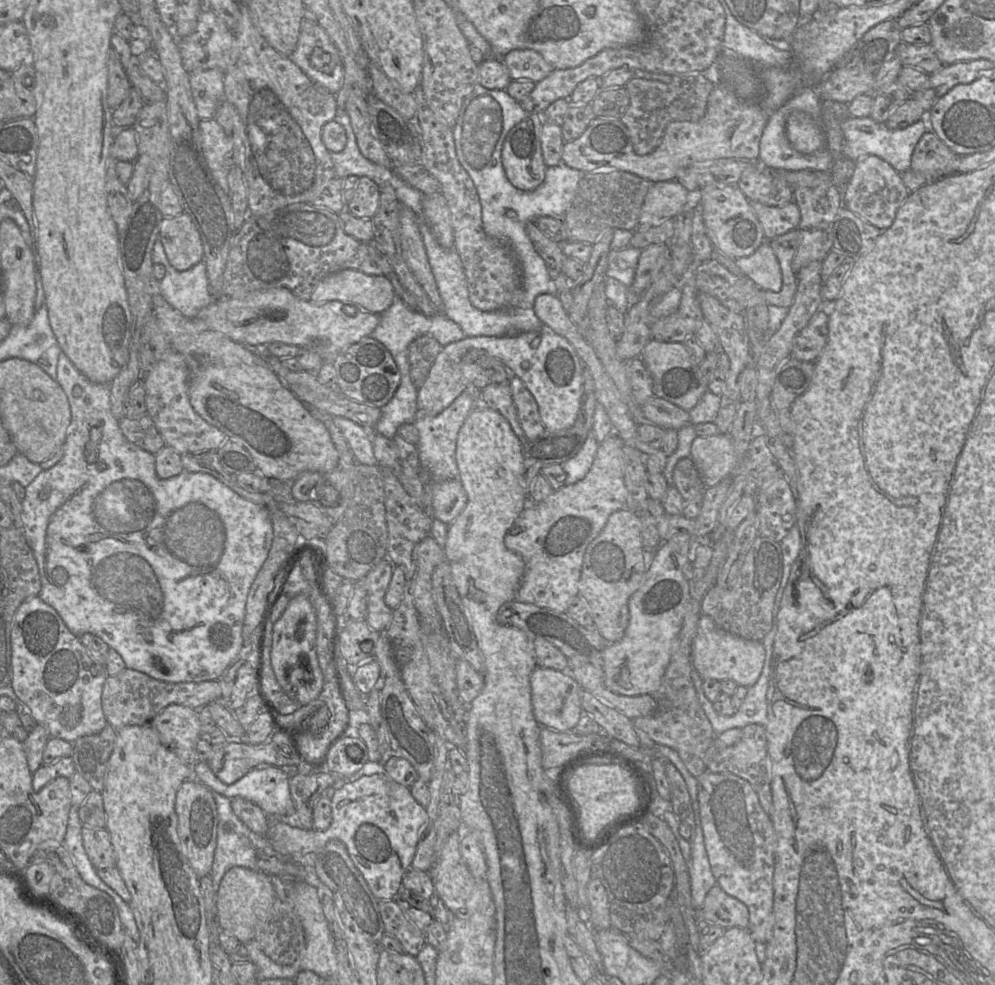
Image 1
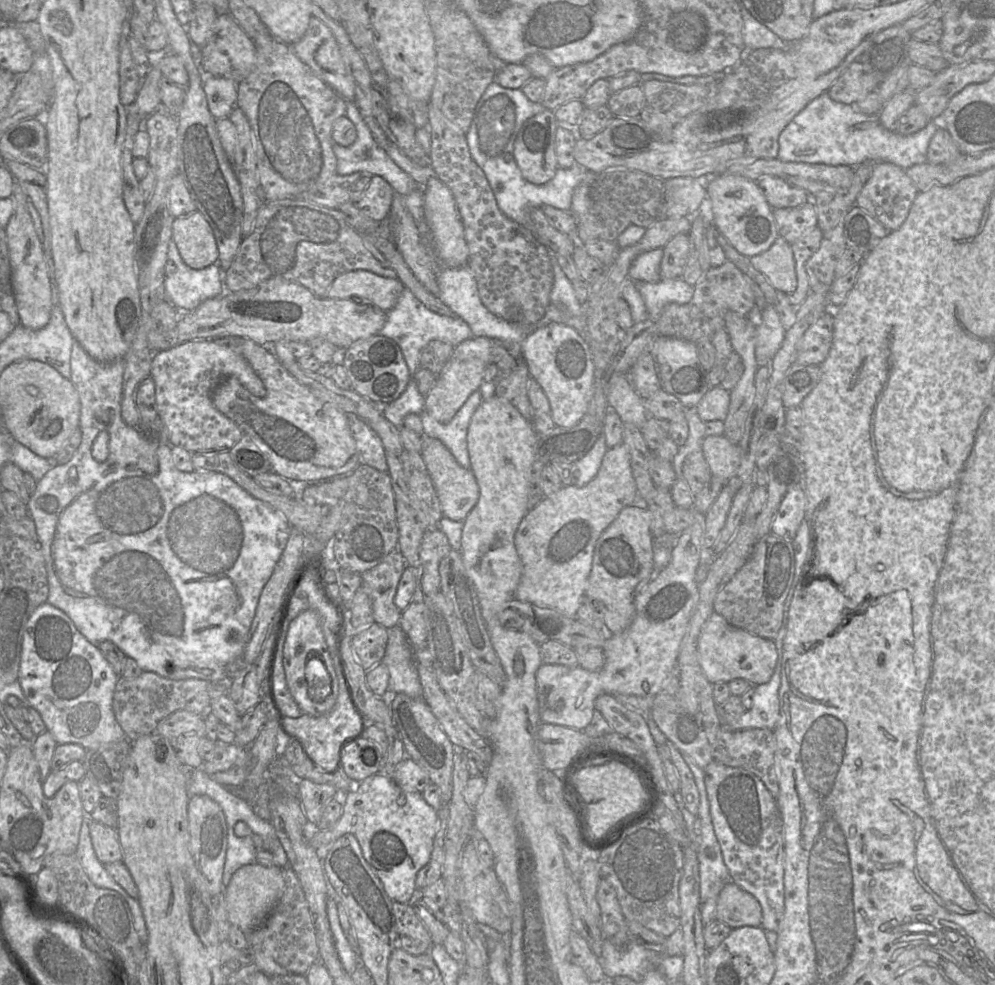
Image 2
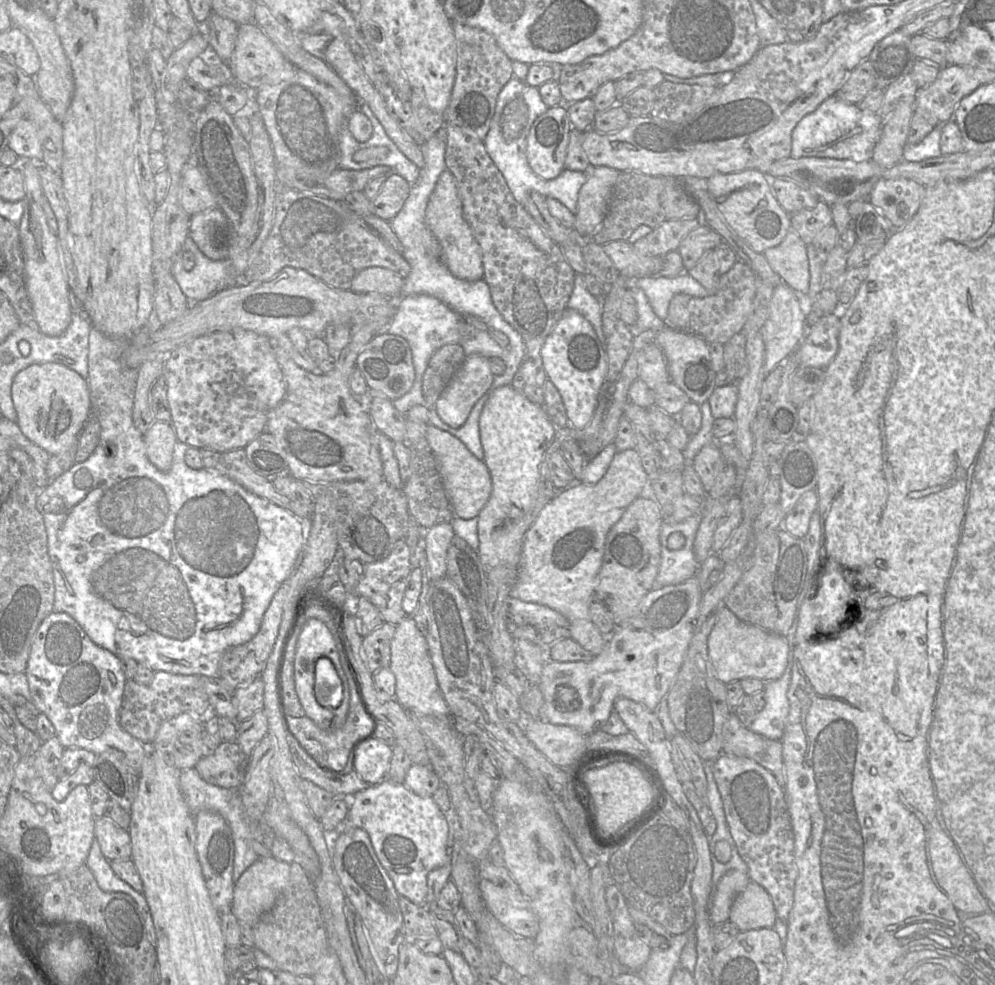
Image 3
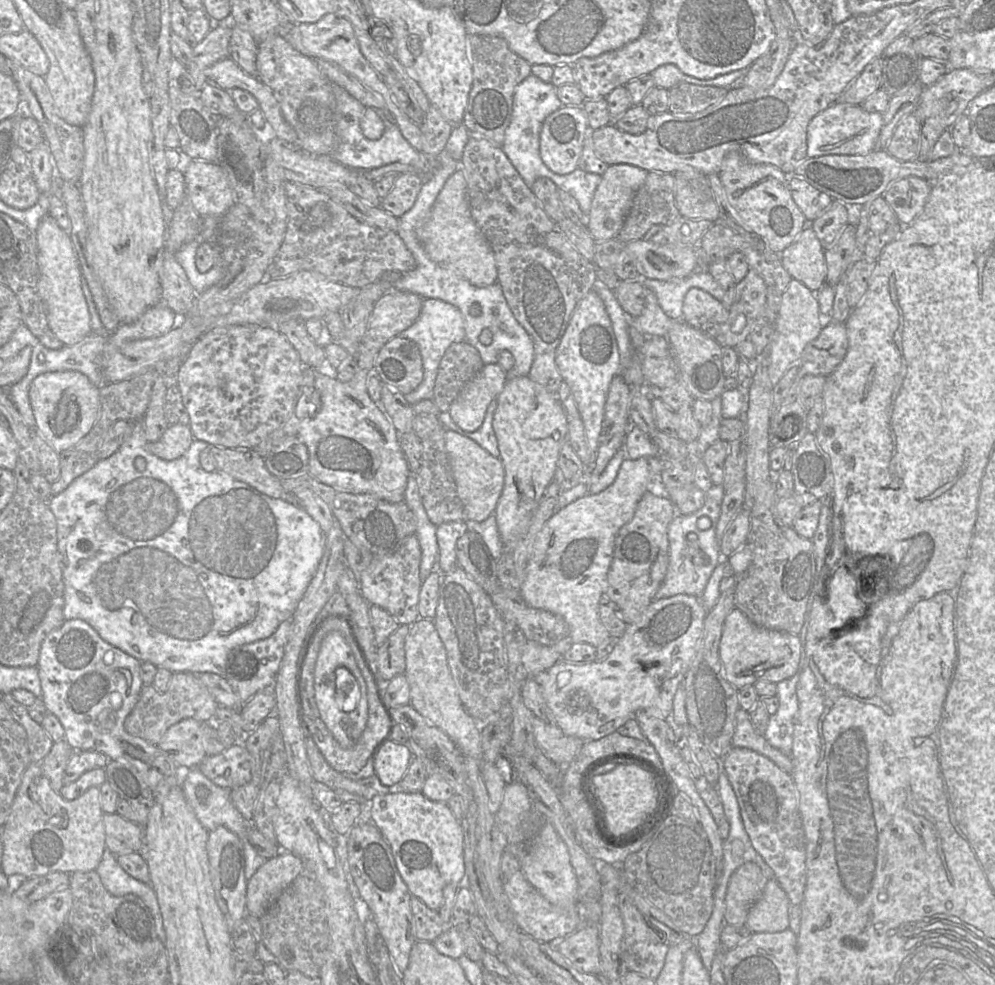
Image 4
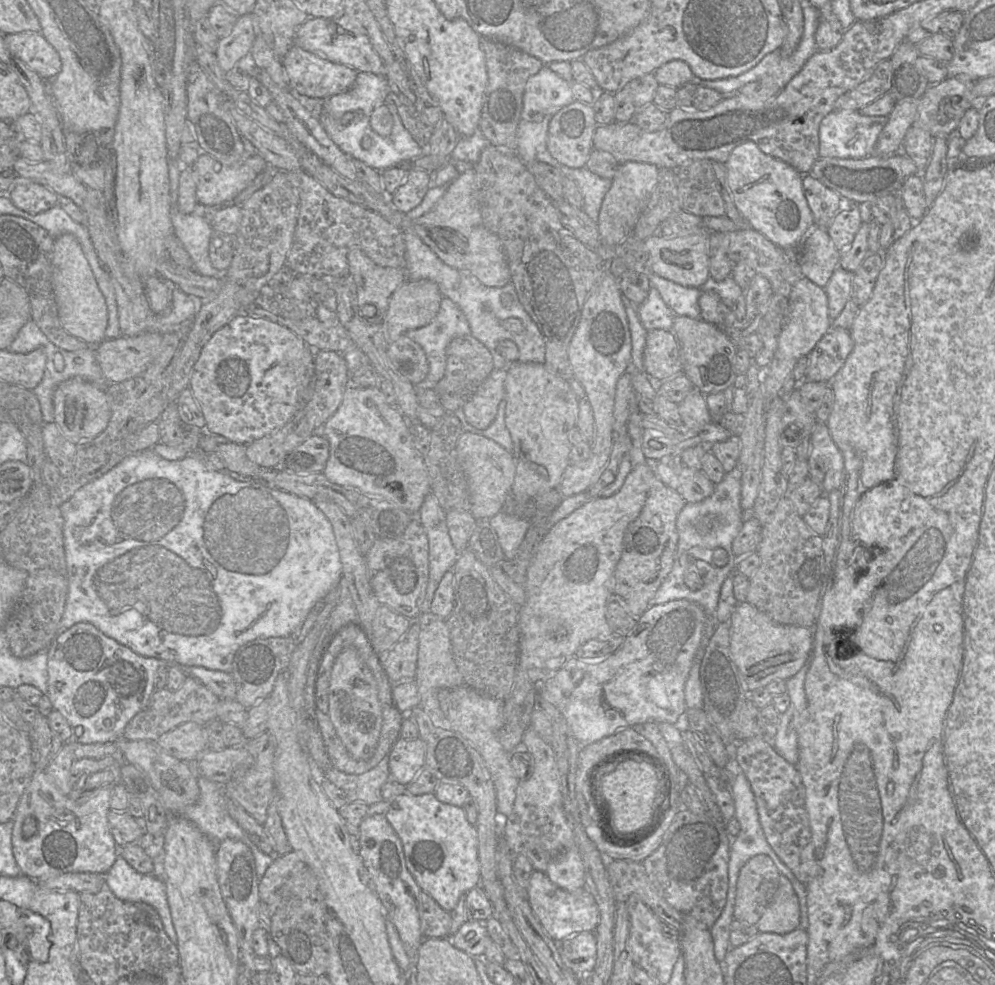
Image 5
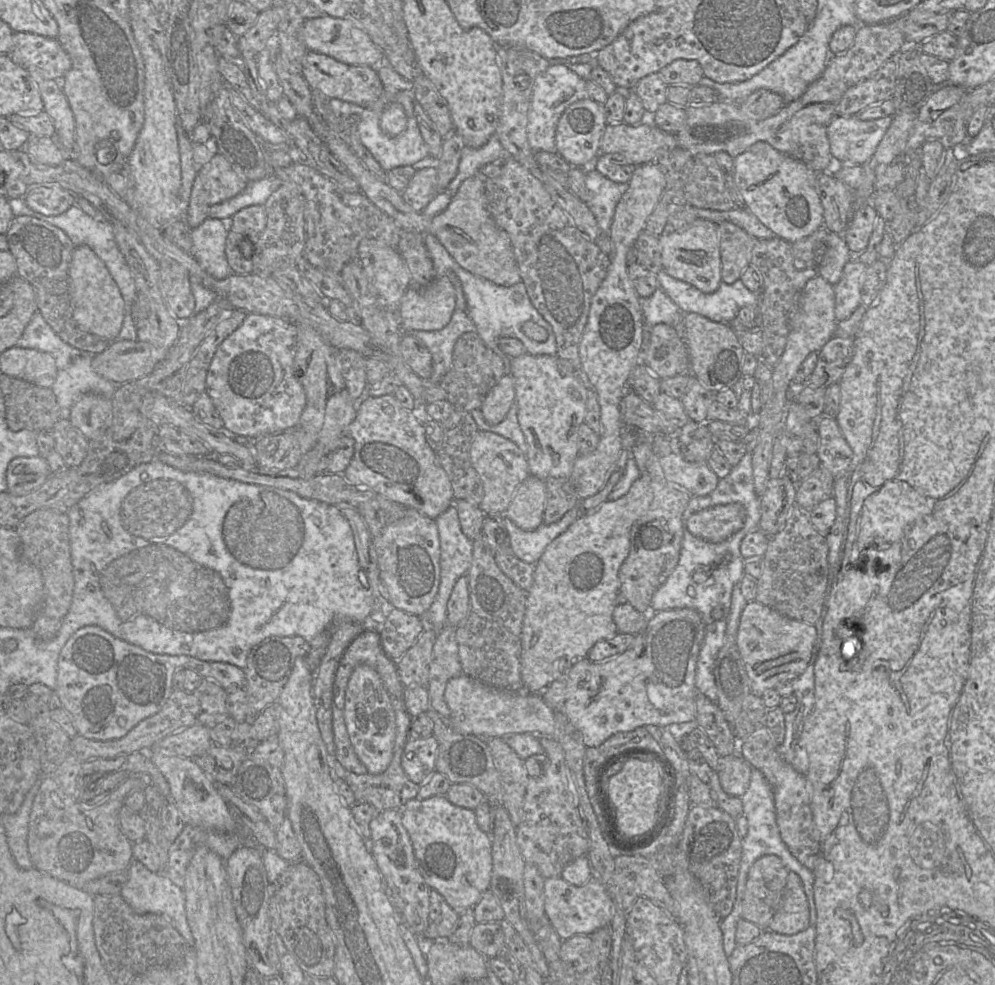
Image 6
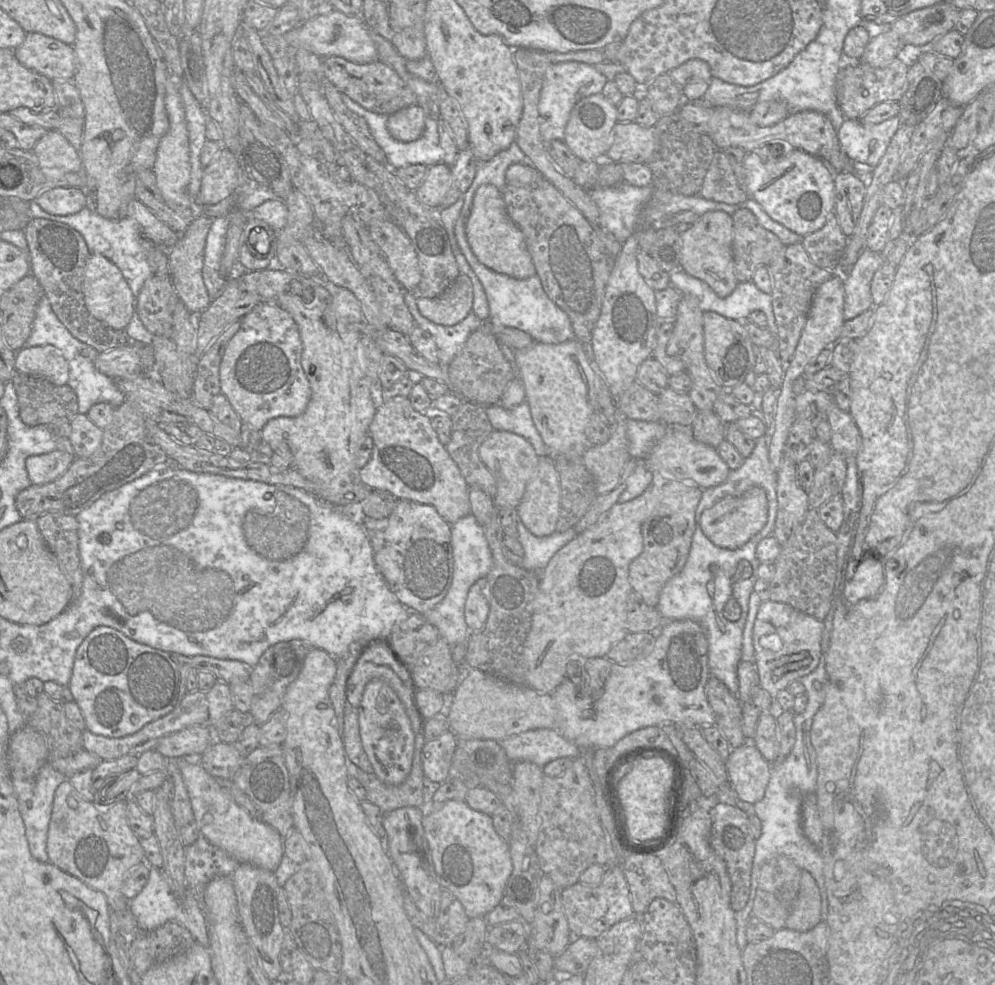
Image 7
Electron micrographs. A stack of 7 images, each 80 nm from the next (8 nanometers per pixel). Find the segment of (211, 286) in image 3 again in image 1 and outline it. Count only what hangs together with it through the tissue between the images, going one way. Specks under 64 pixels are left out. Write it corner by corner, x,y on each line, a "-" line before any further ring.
158,240
154,245
152,260
165,268
165,275
159,283
161,296
186,318
195,318
203,308
215,301
209,290
203,261
188,270
178,271
169,264
164,247

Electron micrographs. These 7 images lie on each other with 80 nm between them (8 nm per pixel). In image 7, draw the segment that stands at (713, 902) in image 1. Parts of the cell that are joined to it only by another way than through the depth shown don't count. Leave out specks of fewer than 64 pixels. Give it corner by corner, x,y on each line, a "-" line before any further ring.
802,870
800,890
787,917
785,928
804,932
811,930
822,921
820,888
814,877
808,871

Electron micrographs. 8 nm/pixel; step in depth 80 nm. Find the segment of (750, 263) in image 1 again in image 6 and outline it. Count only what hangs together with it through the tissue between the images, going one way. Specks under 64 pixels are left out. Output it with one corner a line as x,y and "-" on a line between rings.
829,232
825,249
817,265
817,275
835,285
841,278
844,266
851,259
851,252
842,237

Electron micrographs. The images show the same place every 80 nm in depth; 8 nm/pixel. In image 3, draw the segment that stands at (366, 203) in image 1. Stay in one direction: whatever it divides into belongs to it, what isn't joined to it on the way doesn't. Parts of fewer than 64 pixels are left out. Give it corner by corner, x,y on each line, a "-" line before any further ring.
391,173
372,199
372,213
390,221
401,210
411,187
402,176

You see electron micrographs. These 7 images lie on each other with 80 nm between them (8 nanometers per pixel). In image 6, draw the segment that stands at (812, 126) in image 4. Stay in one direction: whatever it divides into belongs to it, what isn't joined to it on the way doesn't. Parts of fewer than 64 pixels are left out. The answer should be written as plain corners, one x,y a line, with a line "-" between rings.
835,116
827,126
834,165
867,165
892,118
864,121
857,116

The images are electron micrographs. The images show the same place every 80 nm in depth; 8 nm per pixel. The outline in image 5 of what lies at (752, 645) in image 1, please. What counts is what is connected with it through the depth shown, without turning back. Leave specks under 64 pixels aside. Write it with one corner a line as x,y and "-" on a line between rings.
740,602
736,605
729,620
729,635
732,659
738,667
748,690
764,688
774,680
789,679
800,671
812,652
813,627
777,623
766,613
748,602

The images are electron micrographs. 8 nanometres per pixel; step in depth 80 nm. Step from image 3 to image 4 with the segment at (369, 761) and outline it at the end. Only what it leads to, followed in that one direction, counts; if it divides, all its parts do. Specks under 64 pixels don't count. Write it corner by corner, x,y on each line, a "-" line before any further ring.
386,739
374,752
371,763
375,776
386,786
399,783
414,756
409,747

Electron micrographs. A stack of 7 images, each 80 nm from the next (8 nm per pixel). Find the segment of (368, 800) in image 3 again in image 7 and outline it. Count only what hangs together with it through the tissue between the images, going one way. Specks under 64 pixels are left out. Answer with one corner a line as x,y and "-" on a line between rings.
449,800
425,808
423,828
427,840
426,863
430,874
462,903
469,918
483,918
503,900
505,886
513,870
509,844
495,831
490,815
470,808
463,801

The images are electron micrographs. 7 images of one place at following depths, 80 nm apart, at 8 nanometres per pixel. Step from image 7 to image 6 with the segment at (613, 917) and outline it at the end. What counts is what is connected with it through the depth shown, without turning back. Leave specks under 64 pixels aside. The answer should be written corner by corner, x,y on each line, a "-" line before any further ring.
560,877
546,878
544,883
545,913
561,940
574,935
592,934
610,925
616,907
606,887
593,877
583,886
575,886

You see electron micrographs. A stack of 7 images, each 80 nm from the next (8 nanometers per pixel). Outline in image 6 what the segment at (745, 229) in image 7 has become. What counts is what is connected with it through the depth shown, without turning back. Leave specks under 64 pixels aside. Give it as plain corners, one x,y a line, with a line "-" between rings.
730,222
719,224
718,237
721,279
723,283
732,284
751,265
752,249
757,238

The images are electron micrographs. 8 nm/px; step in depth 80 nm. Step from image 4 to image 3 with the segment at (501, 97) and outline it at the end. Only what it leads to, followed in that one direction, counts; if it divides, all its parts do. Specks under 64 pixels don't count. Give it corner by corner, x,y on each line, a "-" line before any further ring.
453,22
453,30
459,48
458,82
453,90
453,98
441,115
447,126
455,126
461,133
484,140
496,111
500,91
512,78
516,78
513,61
491,34
458,22

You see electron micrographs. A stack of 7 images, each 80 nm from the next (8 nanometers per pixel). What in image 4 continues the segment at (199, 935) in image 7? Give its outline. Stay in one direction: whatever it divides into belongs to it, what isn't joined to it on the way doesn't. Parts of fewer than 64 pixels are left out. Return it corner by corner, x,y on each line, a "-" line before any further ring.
107,849
104,851
102,859
95,870
103,886
114,896
134,894
140,897
149,908
155,922
156,933
164,943
163,919
154,889
149,883
138,881
127,874
116,859
117,857
110,851

